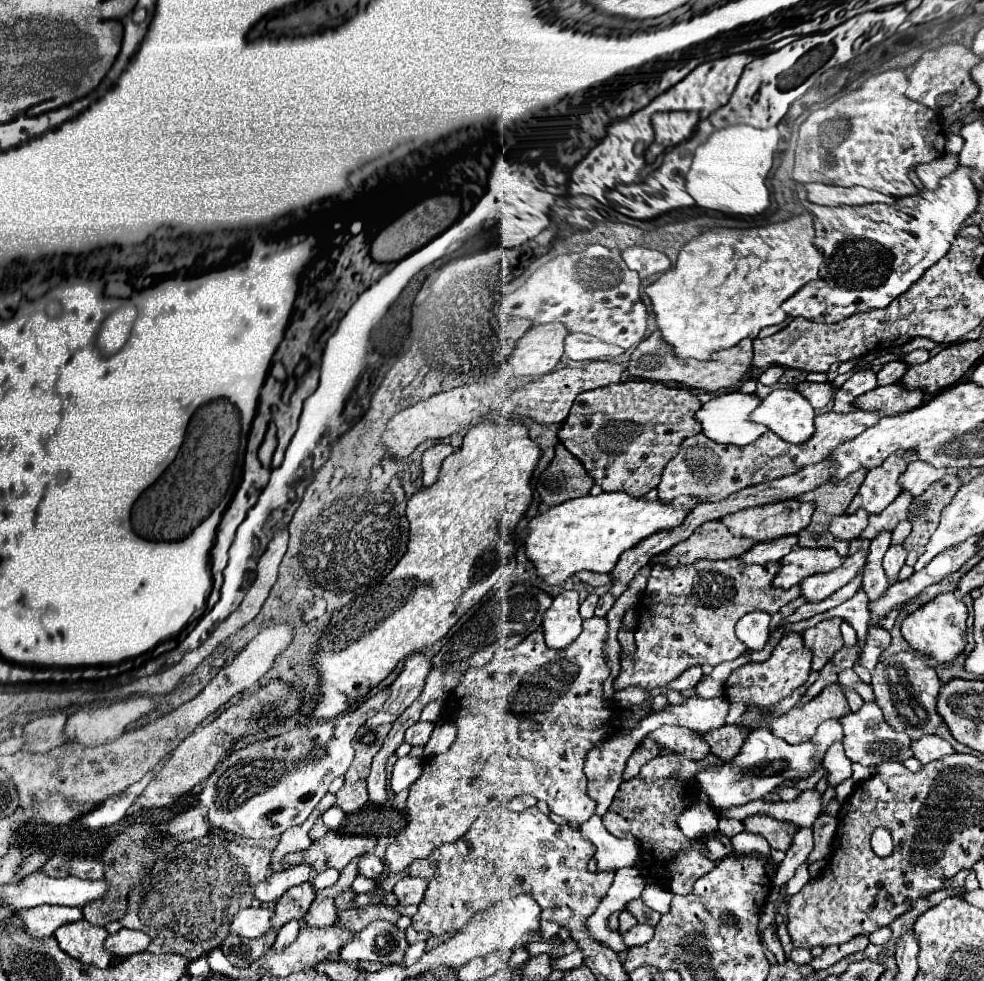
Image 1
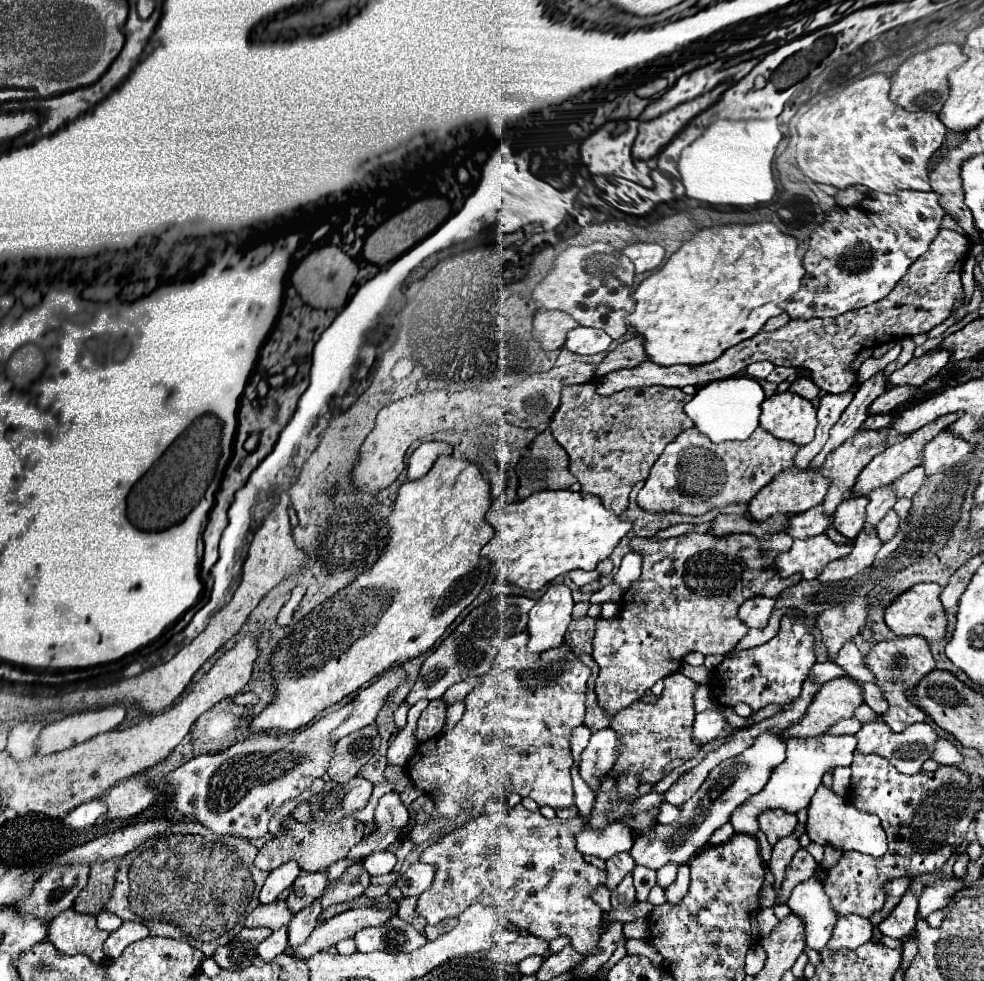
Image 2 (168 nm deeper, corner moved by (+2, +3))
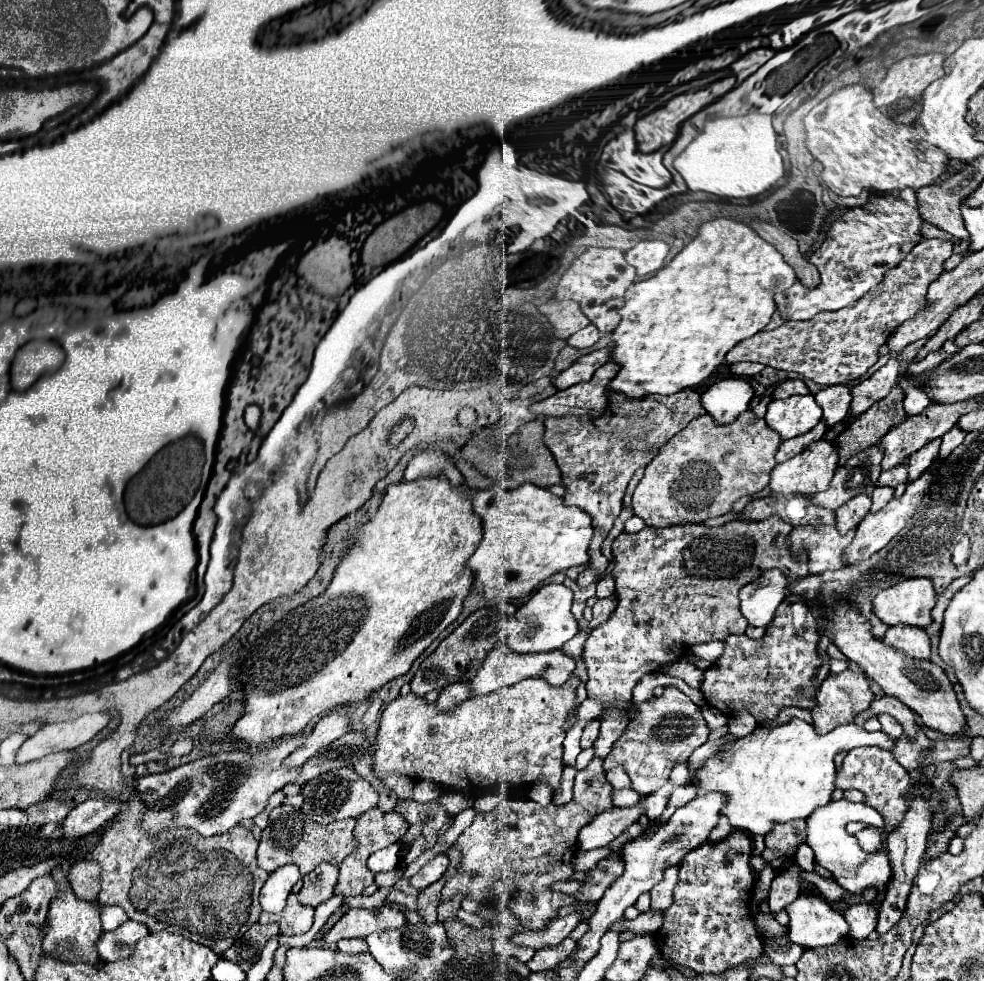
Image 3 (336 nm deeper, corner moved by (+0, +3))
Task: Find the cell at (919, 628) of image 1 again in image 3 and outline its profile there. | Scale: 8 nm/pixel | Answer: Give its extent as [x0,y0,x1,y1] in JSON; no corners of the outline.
[874,578,936,628]

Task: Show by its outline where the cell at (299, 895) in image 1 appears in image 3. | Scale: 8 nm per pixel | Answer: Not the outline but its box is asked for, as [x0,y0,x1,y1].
[298,862,338,906]

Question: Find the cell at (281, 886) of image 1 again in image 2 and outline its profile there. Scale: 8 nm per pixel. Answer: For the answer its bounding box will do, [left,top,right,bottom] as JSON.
[260,860,300,904]

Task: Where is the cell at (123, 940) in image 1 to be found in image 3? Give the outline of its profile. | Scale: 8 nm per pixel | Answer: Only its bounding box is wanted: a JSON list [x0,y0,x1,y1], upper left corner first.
[96,920,148,962]

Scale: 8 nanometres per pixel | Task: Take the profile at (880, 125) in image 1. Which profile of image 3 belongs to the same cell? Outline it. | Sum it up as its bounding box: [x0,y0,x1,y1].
[804,84,946,196]

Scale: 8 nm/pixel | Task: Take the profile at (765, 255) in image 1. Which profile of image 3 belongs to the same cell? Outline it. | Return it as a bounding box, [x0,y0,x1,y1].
[606,218,796,398]

